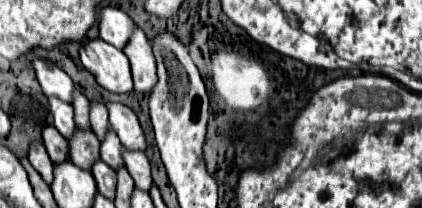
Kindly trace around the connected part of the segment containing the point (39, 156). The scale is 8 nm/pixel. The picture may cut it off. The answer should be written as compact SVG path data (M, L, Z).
M41 142L29 144L29 154L27 156L29 156L31 166L43 176L43 180L47 184L51 184L51 180L53 180L53 162L51 162L49 154L45 152L45 146Z

